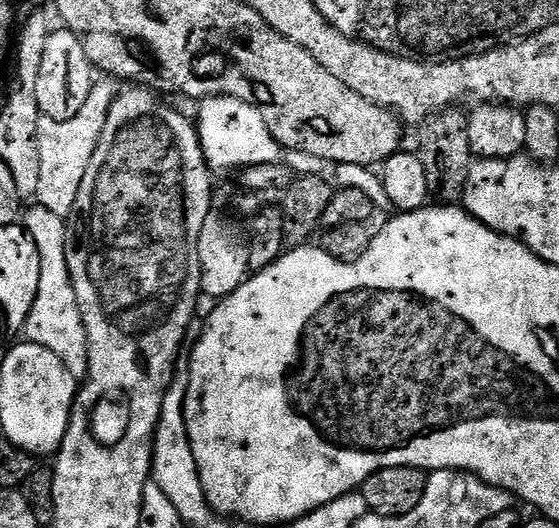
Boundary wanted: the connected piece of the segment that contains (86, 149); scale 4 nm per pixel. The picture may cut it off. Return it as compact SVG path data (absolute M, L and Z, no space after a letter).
M99 78L92 83L89 98L85 98L85 106L81 106L73 118L57 120L48 116L40 117L41 179L37 182L37 194L34 197L38 207L64 218L70 217L73 202L77 202L77 190L81 190L81 180L85 178L85 170L89 170L89 162L105 130L107 115L120 92L120 85L114 79Z

